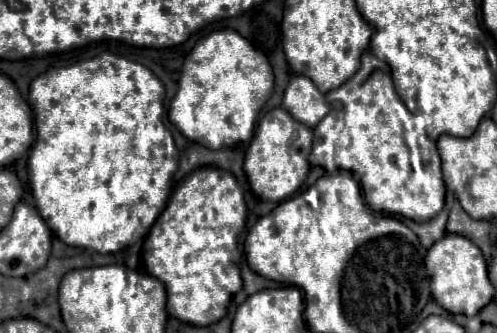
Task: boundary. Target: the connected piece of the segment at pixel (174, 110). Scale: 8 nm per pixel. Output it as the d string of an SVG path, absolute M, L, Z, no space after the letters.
M225 29L201 39L187 55L179 79L179 91L169 107L169 121L191 141L209 149L221 149L253 139L255 121L271 97L273 73L267 57L245 37Z

